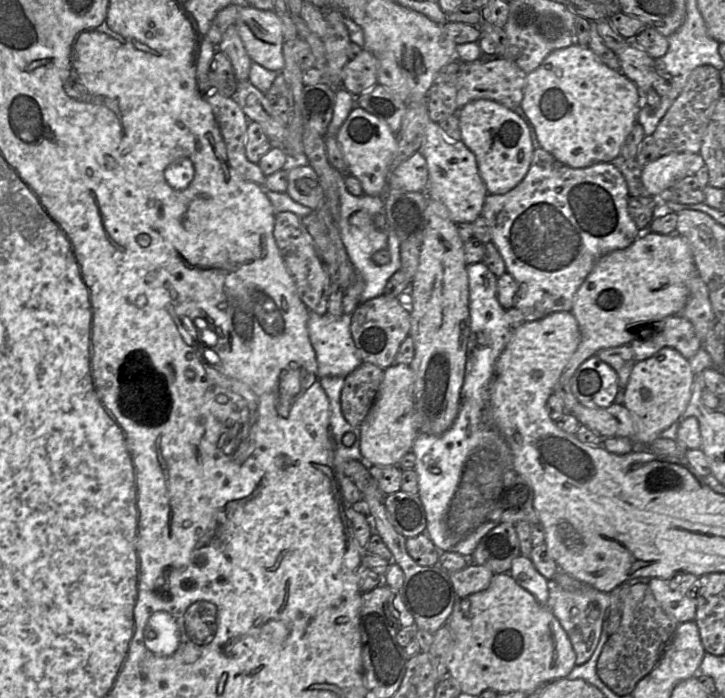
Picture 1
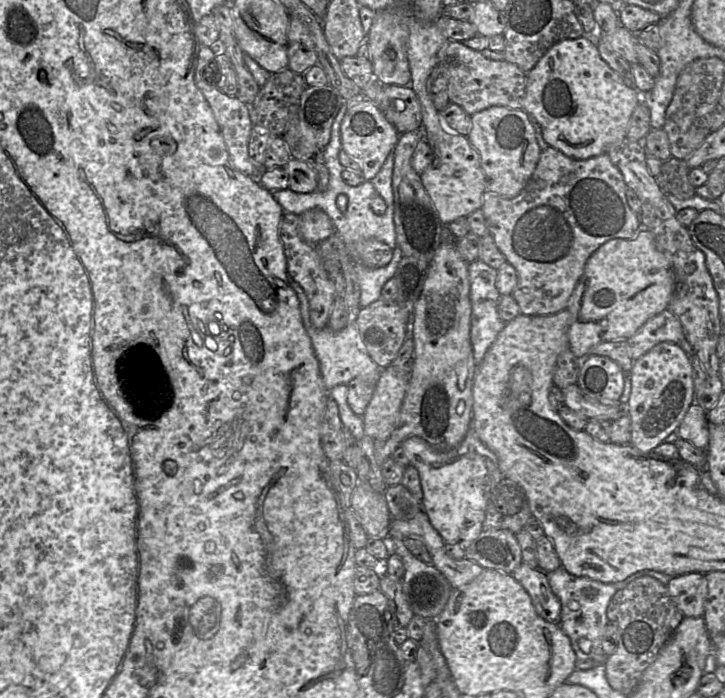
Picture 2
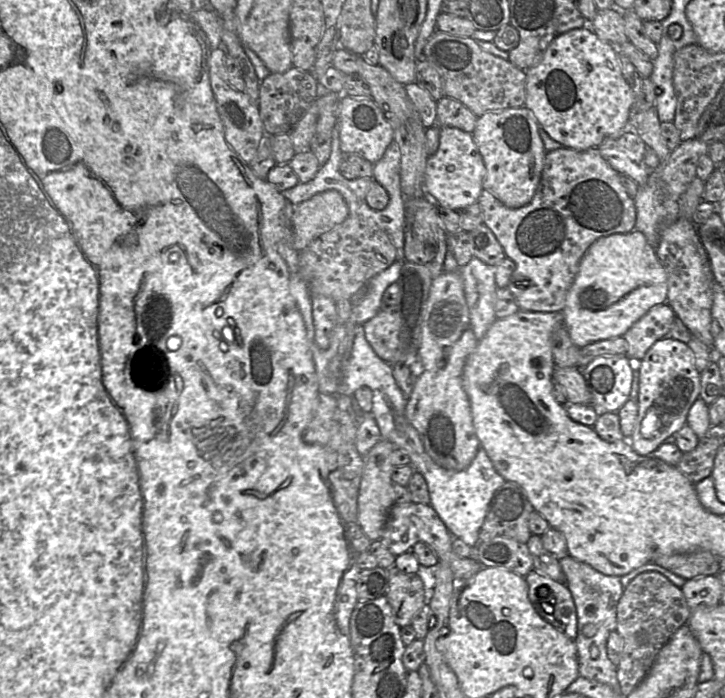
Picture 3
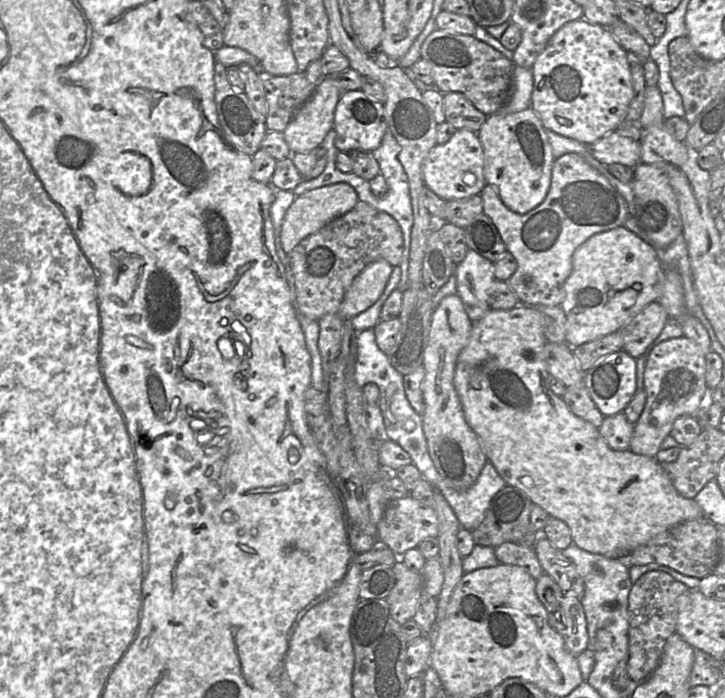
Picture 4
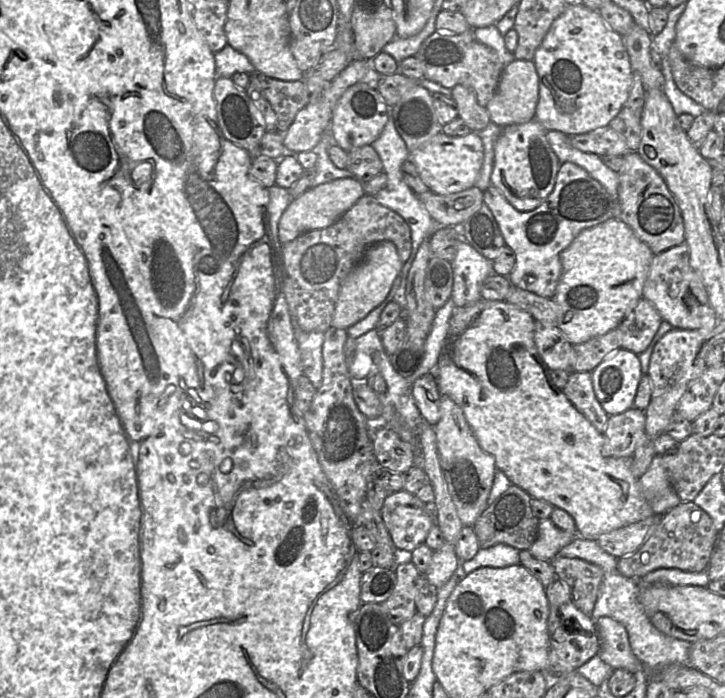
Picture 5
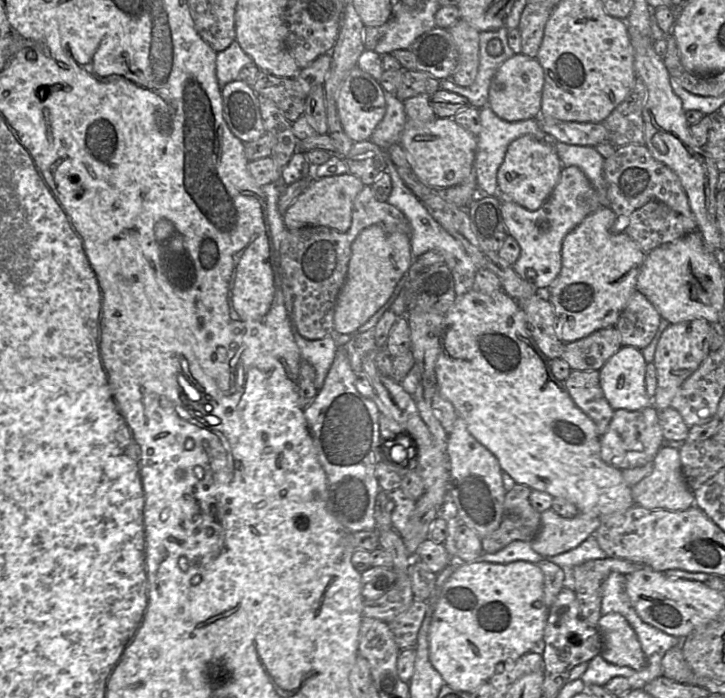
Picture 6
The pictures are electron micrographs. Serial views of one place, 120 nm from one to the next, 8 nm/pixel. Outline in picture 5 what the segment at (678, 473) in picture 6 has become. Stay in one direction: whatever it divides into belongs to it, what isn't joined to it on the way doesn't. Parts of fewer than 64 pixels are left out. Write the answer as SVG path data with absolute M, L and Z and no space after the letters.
M662 455L653 458L648 470L639 479L639 486L655 515L663 515L682 502L662 464Z

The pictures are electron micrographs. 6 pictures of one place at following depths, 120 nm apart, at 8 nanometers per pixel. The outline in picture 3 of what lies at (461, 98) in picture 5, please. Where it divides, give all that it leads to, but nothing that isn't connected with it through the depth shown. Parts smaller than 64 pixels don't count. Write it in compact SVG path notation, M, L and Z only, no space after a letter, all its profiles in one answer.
M444 96L437 102L438 126L456 127L472 133L478 117L456 99Z

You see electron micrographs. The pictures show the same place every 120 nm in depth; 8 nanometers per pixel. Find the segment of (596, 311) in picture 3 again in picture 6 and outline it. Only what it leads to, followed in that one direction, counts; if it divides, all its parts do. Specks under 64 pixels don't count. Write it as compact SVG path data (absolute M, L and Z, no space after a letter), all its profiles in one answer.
M600 207L595 212L588 215L577 227L575 227L572 231L570 231L563 240L561 271L557 276L557 278L555 279L555 281L550 285L550 287L547 290L545 290L545 294L554 307L556 317L558 319L559 338L564 343L569 343L585 338L600 329L615 327L621 313L626 308L630 300L630 297L632 296L634 291L637 290L638 275L640 273L641 267L644 263L647 253L643 252L640 246L627 233L612 232L612 227L614 226L616 220L617 215L610 207Z

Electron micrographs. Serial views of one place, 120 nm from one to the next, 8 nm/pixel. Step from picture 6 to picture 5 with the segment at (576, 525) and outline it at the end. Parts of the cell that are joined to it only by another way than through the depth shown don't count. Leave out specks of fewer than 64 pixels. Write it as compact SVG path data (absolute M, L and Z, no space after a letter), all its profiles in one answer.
M550 518L539 520L538 535L529 552L539 560L551 562L576 536L576 532L559 529Z

